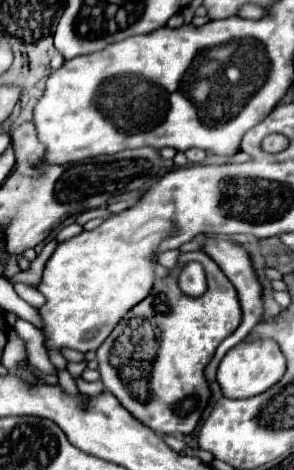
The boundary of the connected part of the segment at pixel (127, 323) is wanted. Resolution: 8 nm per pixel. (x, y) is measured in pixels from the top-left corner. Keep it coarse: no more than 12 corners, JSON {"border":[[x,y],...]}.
{"border":[[203,252],[207,292],[181,266],[117,322],[99,374],[137,420],[191,434],[203,370],[241,322],[233,284]]}

